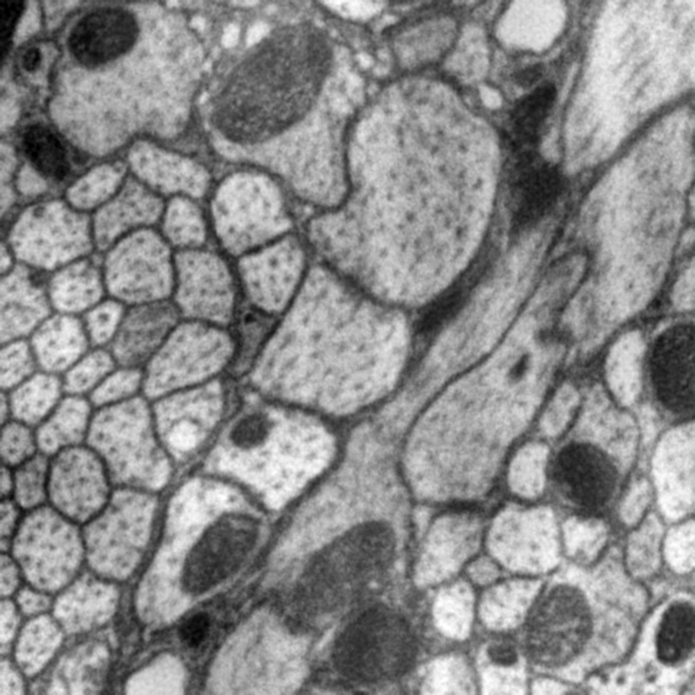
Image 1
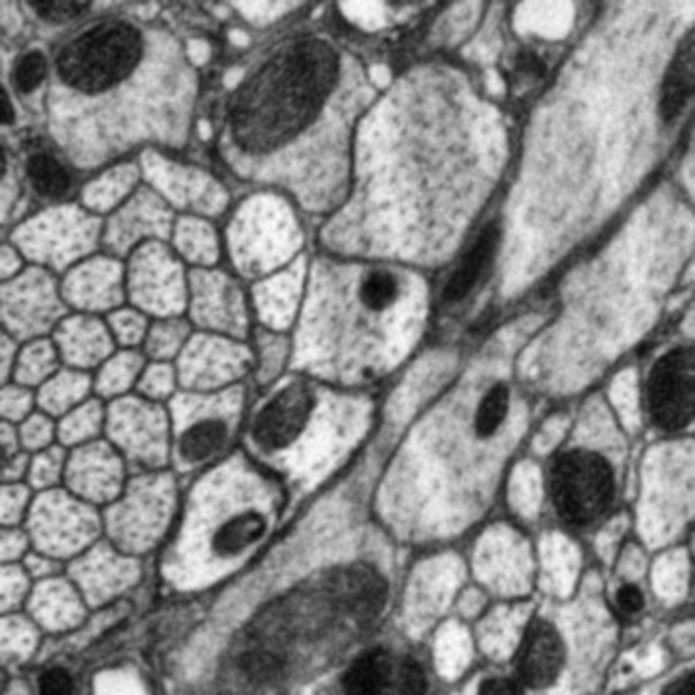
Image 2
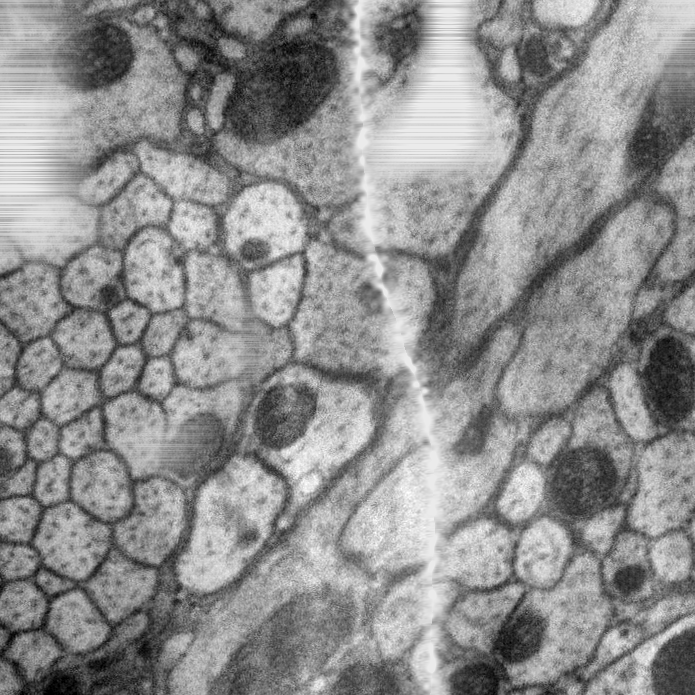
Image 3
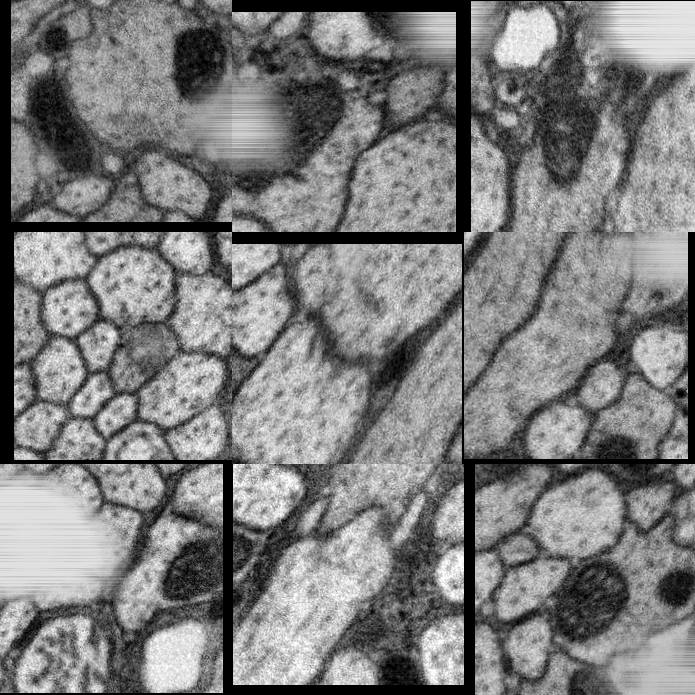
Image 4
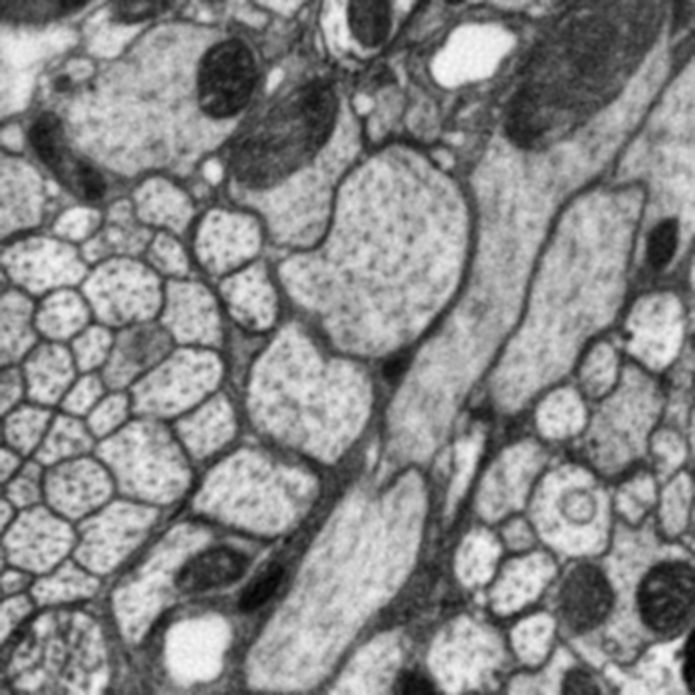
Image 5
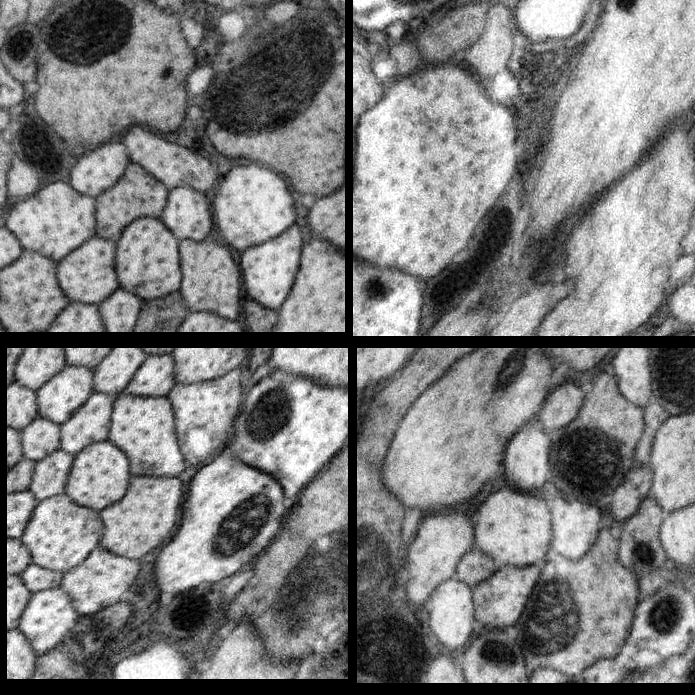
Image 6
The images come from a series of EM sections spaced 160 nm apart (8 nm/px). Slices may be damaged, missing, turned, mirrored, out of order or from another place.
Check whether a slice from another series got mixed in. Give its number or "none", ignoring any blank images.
none

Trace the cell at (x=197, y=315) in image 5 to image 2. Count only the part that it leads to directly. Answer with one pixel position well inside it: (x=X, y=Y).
(x=219, y=307)

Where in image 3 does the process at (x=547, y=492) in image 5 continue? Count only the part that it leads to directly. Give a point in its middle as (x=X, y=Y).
(x=481, y=556)

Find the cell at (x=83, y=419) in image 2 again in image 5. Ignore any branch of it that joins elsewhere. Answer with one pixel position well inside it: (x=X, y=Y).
(x=69, y=441)

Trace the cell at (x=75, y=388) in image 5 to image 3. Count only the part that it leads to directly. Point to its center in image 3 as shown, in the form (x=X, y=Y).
(x=121, y=375)

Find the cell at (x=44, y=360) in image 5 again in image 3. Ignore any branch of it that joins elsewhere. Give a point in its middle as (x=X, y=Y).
(x=86, y=340)

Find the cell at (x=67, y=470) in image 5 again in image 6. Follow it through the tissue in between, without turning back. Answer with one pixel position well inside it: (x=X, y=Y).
(x=99, y=478)

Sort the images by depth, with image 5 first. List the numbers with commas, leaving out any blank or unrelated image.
5, 4, 1, 6, 2, 3

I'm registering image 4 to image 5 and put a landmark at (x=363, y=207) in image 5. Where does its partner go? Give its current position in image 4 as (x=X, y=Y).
(x=382, y=192)

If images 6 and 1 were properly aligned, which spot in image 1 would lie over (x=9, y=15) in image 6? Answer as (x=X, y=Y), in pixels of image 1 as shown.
(x=19, y=27)

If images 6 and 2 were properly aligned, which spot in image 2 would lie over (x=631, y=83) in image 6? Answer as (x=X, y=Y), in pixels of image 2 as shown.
(x=613, y=97)

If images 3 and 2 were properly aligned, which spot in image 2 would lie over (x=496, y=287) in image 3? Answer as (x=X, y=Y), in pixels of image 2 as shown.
(x=503, y=290)

